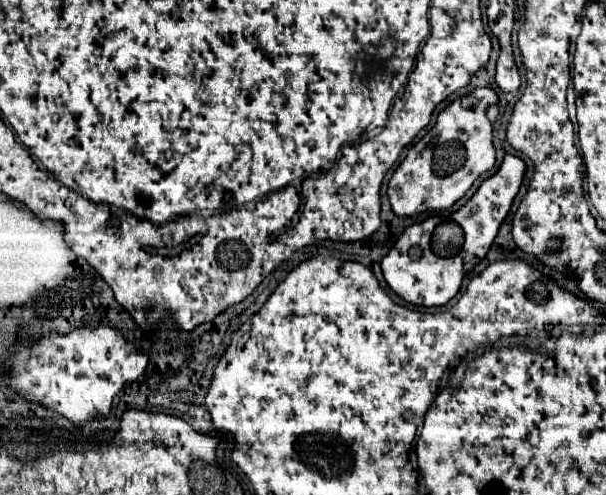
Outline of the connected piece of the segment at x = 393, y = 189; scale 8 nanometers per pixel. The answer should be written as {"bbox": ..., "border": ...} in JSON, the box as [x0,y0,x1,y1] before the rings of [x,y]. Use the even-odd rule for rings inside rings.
{"bbox":[388,88,498,216],"border":[[[478,88],[472,92],[476,104],[464,108],[460,98],[448,104],[432,130],[426,132],[406,154],[388,182],[388,198],[396,216],[416,216],[428,210],[446,210],[460,200],[474,180],[488,172],[496,162],[492,146],[492,124],[486,110],[498,102],[492,88]]]}

